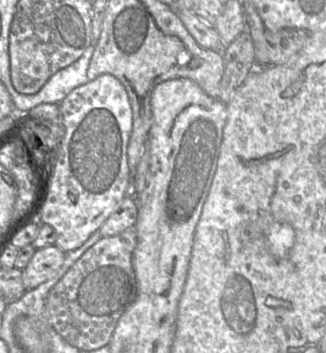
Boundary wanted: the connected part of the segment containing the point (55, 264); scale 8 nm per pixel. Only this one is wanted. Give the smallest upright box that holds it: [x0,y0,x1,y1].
[23,245,66,290]

